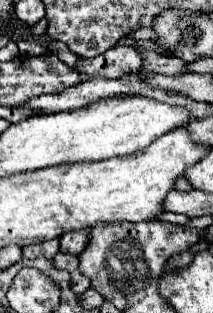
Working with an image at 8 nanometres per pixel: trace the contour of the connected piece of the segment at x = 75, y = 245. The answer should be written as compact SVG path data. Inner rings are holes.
M79 230L79 232L69 232L63 234L59 240L59 250L65 254L81 254L81 250L85 248L85 242L89 238L89 230Z

